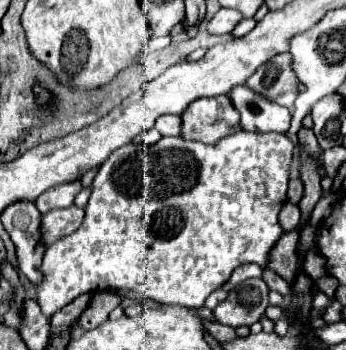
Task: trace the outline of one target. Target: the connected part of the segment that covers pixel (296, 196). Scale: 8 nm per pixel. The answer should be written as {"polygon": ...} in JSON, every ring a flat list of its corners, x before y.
{"polygon":[[299,179,290,180,287,191,287,200,293,204,298,204,303,196,303,185]]}

